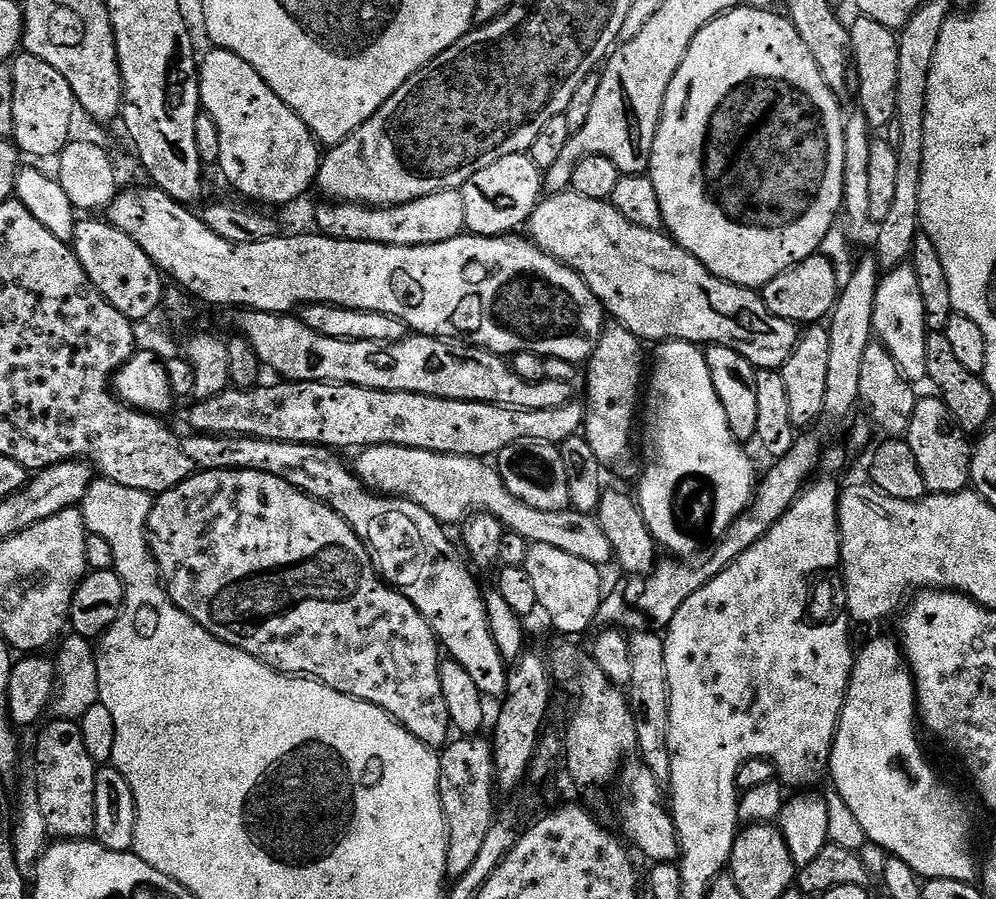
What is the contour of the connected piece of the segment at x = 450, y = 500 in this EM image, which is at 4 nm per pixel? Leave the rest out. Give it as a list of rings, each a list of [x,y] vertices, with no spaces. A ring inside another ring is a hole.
[[[393,444],[366,448],[357,456],[360,457],[357,458],[356,464],[354,463],[354,471],[366,488],[371,488],[372,491],[379,492],[382,496],[401,496],[404,500],[414,502],[422,506],[426,514],[430,514],[445,526],[456,523],[459,525],[477,512],[489,512],[491,516],[500,520],[507,531],[526,538],[529,544],[555,546],[557,550],[563,550],[565,554],[575,554],[578,558],[583,558],[585,562],[597,566],[613,563],[610,541],[606,539],[606,534],[602,534],[602,526],[597,522],[595,515],[573,510],[534,510],[534,506],[526,506],[526,502],[518,502],[518,498],[514,498],[510,490],[506,490],[499,472],[491,463],[483,459],[475,456],[438,454],[430,450],[418,450]]]

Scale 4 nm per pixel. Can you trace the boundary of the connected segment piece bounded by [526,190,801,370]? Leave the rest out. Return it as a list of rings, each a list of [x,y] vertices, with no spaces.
[[[571,190],[545,195],[528,220],[526,232],[532,243],[543,252],[573,268],[603,304],[605,313],[615,323],[626,326],[626,330],[630,330],[630,334],[634,334],[641,342],[681,340],[697,346],[730,346],[730,350],[738,350],[738,354],[742,354],[742,358],[746,358],[757,370],[783,368],[796,349],[801,329],[786,322],[786,318],[770,314],[759,291],[740,288],[737,284],[718,278],[671,236],[663,231],[642,230],[642,226],[626,222],[626,218],[622,218],[622,214],[618,214],[618,210],[614,210],[612,203],[607,200],[582,198],[582,194]]]

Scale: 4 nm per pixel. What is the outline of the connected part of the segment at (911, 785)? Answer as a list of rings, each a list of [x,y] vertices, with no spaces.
[[[880,636],[877,640],[872,640],[864,649],[855,653],[852,661],[852,673],[848,683],[848,695],[844,698],[842,714],[836,727],[836,736],[832,739],[832,757],[830,758],[830,784],[841,795],[842,800],[850,808],[858,823],[865,831],[865,838],[869,845],[877,844],[888,856],[897,856],[906,862],[916,871],[916,875],[925,881],[930,880],[967,880],[975,881],[978,876],[978,856],[972,853],[972,812],[968,809],[968,804],[956,792],[951,792],[942,781],[936,777],[936,772],[932,769],[930,761],[924,757],[924,748],[920,745],[921,733],[918,731],[918,713],[916,711],[916,681],[912,679],[907,660],[904,659],[903,651],[895,639],[888,636]]]

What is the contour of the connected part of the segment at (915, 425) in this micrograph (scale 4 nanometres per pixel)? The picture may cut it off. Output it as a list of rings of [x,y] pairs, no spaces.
[[[931,395],[925,400],[924,397],[917,399],[914,418],[910,418],[906,437],[908,445],[910,450],[914,450],[914,458],[918,458],[918,470],[922,470],[922,478],[926,478],[929,493],[965,491],[972,478],[973,445],[939,395]]]

